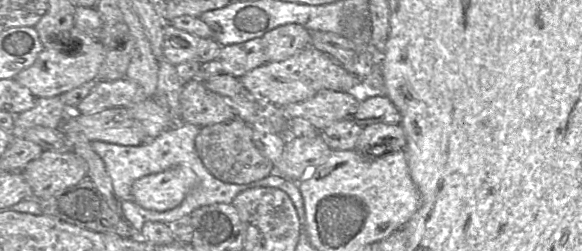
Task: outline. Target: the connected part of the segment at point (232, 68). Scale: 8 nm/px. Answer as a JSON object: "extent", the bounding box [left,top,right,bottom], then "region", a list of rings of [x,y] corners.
{"extent":[215,38,266,77],"region":[[[262,38],[221,46],[215,60],[222,65],[224,74],[241,77],[266,63]]]}

